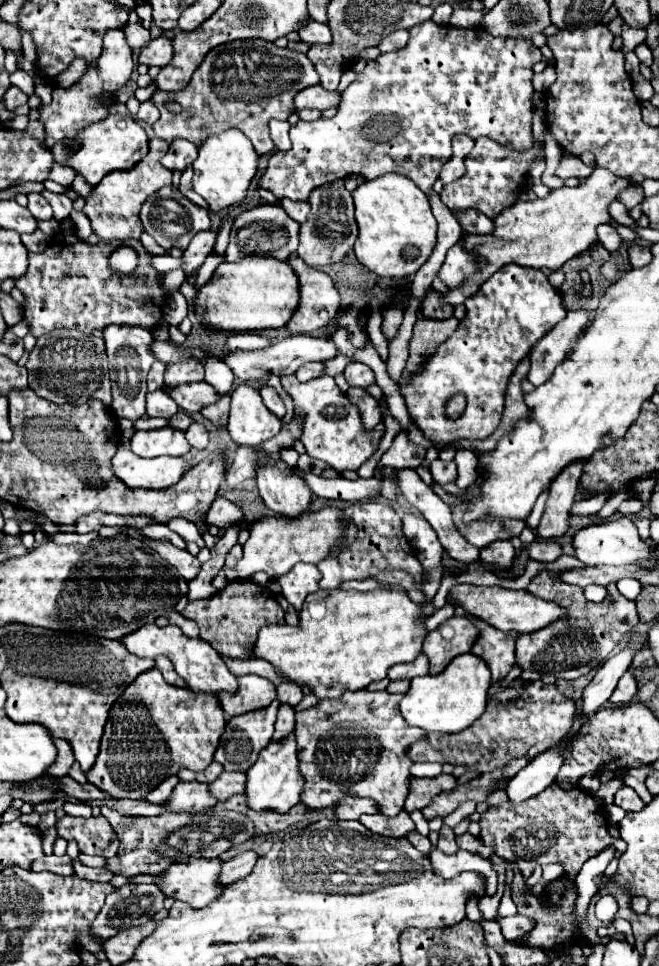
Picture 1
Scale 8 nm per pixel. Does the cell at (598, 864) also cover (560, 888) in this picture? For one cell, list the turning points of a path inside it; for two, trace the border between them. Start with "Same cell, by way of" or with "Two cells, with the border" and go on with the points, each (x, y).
Two cells, with the border (575, 878), (575, 883), (577, 884), (578, 891), (577, 900), (575, 901), (576, 914), (580, 918), (585, 917), (588, 904), (593, 899)

